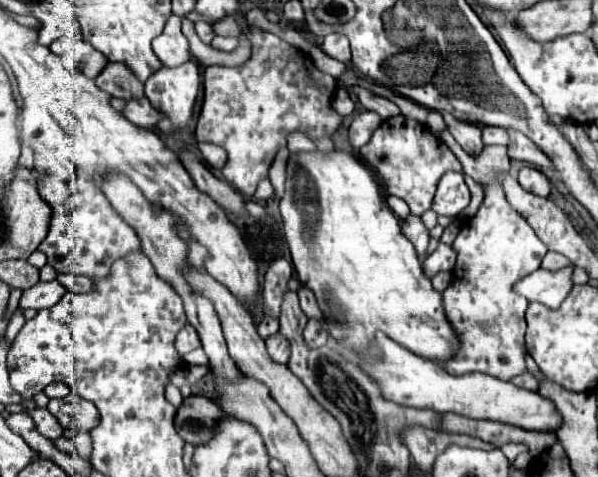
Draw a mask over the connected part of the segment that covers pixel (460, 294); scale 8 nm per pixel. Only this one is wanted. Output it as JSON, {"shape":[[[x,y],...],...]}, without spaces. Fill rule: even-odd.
{"shape":[[[442,130],[440,138],[462,162],[464,174],[470,174],[484,186],[484,200],[476,216],[462,224],[460,234],[452,244],[458,250],[458,260],[454,266],[454,280],[442,294],[446,316],[458,332],[462,346],[456,356],[444,364],[444,370],[454,376],[482,372],[500,380],[512,380],[526,372],[524,312],[528,308],[528,300],[514,294],[514,284],[538,270],[548,250],[506,198],[500,182],[502,176],[510,174],[506,146],[484,146],[480,154],[468,154],[448,130]]]}

